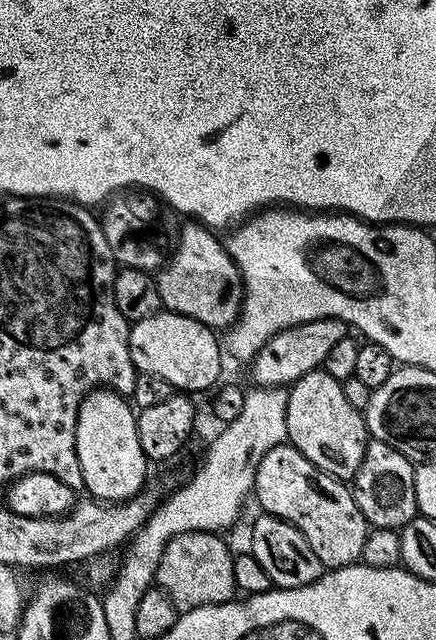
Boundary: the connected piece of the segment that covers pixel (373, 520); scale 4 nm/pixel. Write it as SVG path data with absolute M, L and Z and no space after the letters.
M370 439L366 443L363 462L359 462L359 470L351 481L351 491L355 506L359 506L363 518L372 527L400 530L419 514L415 502L414 461L382 440Z

